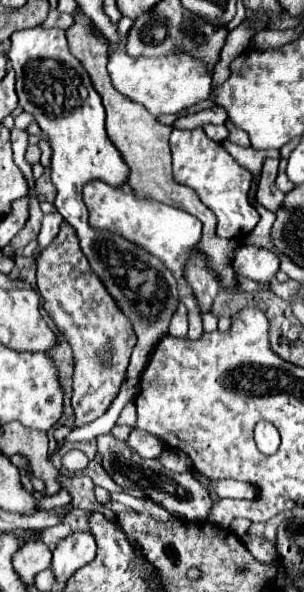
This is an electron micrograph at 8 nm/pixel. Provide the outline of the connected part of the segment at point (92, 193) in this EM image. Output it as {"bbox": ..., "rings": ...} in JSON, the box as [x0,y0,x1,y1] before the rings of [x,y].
{"bbox":[83,183,201,281],"rings":[[[89,183],[89,187],[83,189],[83,197],[89,209],[93,227],[115,231],[125,239],[139,243],[139,247],[163,259],[165,267],[171,269],[179,281],[183,279],[183,267],[187,259],[193,255],[193,245],[199,243],[201,239],[199,219],[195,219],[193,215],[181,209],[175,209],[163,203],[151,203],[151,199],[135,199],[129,185],[115,189],[115,187],[107,187],[107,183]]]}

